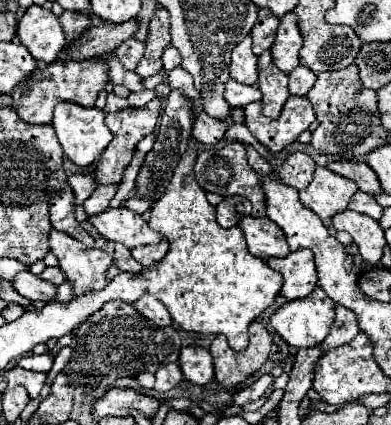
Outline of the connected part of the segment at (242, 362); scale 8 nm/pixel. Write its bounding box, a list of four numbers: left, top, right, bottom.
[209,321,271,387]

